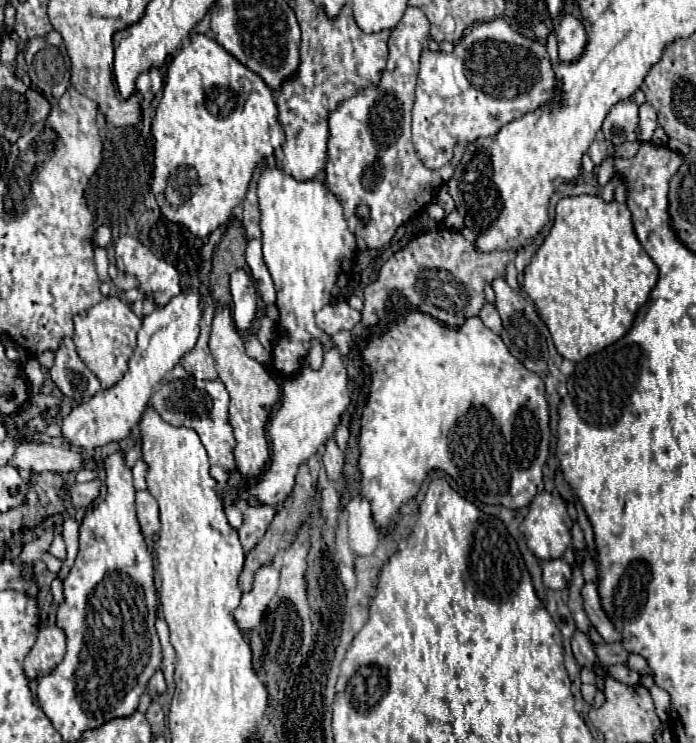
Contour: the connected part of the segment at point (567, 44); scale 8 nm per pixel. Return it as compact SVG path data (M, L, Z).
M563 13L557 23L557 41L559 41L559 57L565 63L577 61L587 45L585 25L573 17L571 13Z

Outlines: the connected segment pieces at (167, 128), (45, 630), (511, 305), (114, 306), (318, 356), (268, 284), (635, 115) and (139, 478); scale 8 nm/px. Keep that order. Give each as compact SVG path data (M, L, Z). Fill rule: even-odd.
M195 35L193 41L177 53L177 65L167 65L163 99L153 121L155 137L155 171L151 191L157 197L161 213L171 221L187 227L195 237L207 237L223 225L231 211L245 199L255 167L271 157L285 141L283 127L277 119L273 91L261 83L261 77L237 63L209 35Z
M45 625L39 629L37 643L25 659L25 675L29 679L41 679L53 667L61 663L65 655L65 631L57 625Z
M495 279L493 283L493 291L495 291L495 307L501 315L501 321L503 321L503 333L501 333L501 339L503 343L507 345L507 349L511 351L511 355L515 355L523 367L527 367L529 371L537 373L537 375L547 375L549 369L547 369L547 361L549 361L549 349L545 347L545 337L539 333L537 325L527 317L527 303L523 303L521 295L517 295L507 283L505 279Z
M105 297L101 303L93 305L89 311L75 317L75 347L81 361L95 373L101 383L101 389L113 387L127 371L129 357L135 349L137 331L141 319L131 311L131 307L119 297Z
M317 339L313 341L313 347L309 351L307 361L309 361L311 369L319 369L323 365L323 347L321 347L321 341L317 341Z
M253 239L247 243L247 251L245 251L245 259L247 265L251 269L251 275L257 283L257 291L263 299L263 303L275 303L275 289L273 289L273 279L269 275L269 269L265 267L263 255L261 255L261 239Z
M633 101L617 103L603 123L603 135L615 147L625 141L639 141L639 107Z
M139 459L133 467L133 481L135 481L135 489L147 489L145 483L145 475L147 475L147 465L143 463L143 459Z

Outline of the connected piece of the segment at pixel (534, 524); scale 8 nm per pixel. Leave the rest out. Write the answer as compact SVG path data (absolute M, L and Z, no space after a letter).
M547 491L535 495L519 531L537 559L561 557L571 545L571 519L565 501Z

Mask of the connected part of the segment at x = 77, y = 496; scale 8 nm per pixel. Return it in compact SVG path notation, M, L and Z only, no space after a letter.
M93 479L89 483L73 483L67 489L67 495L75 507L87 507L99 495L99 489L101 489L101 481Z

